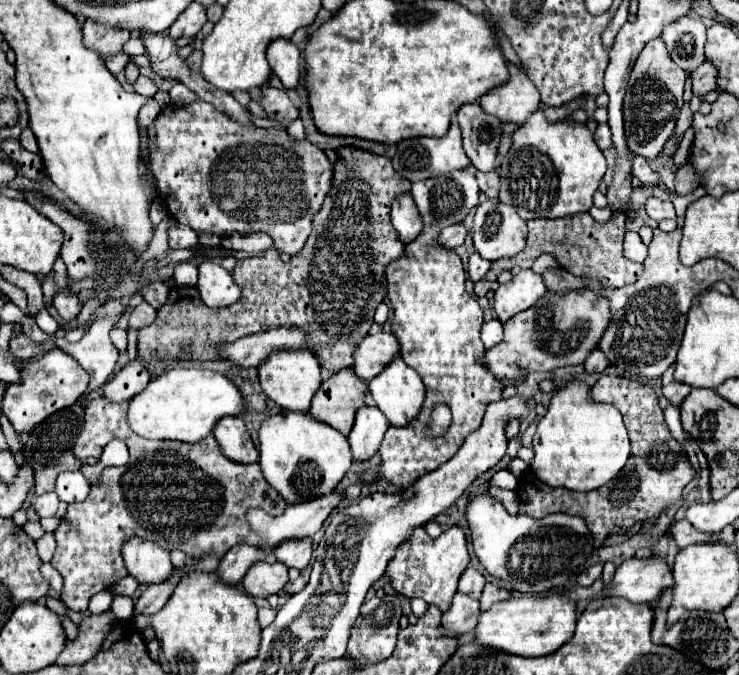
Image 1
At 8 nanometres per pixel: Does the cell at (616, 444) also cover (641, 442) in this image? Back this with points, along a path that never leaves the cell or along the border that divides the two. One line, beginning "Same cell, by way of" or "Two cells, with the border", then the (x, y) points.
Two cells, with the border (607, 483), (619, 475), (620, 470), (624, 468), (630, 457), (631, 450), (630, 439), (623, 416), (618, 408), (613, 405)

